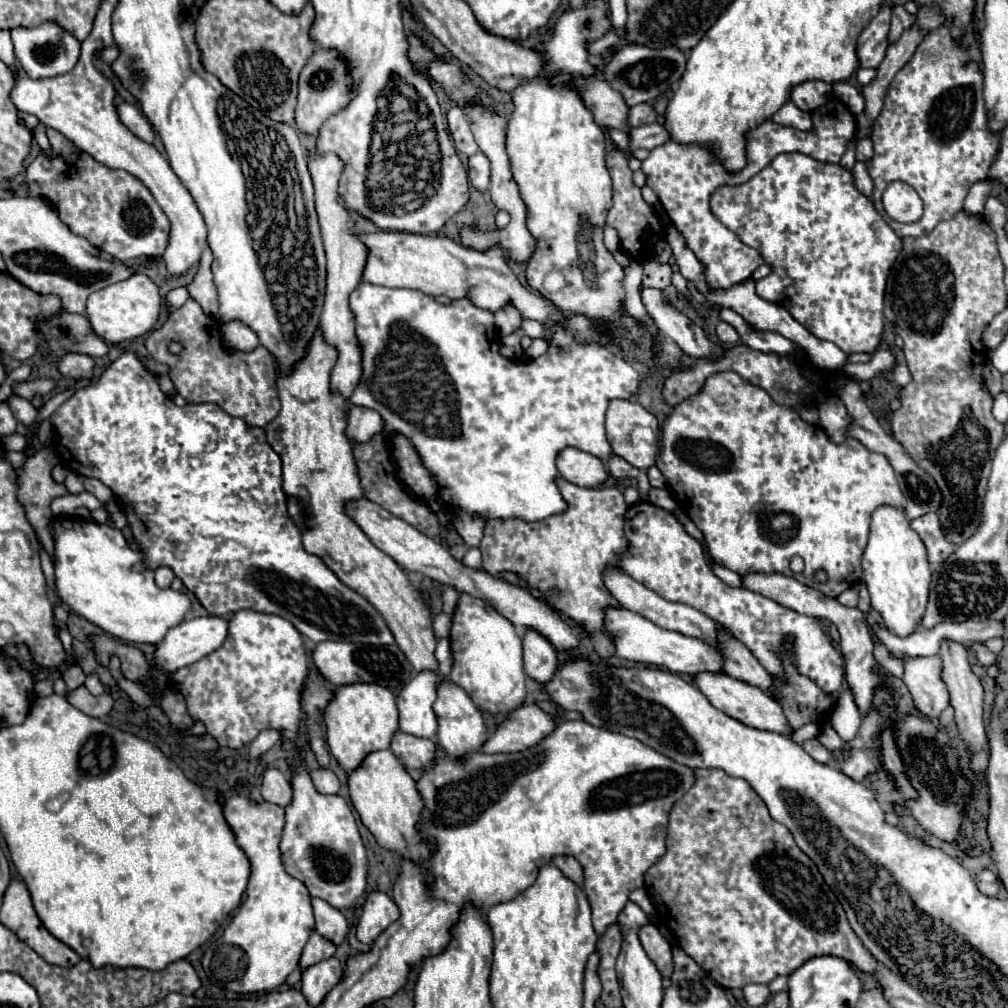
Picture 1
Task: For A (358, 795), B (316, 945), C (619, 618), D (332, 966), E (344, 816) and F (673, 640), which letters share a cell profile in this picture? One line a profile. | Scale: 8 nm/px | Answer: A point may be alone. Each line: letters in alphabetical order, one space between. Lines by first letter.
A
B
C F
D
E

